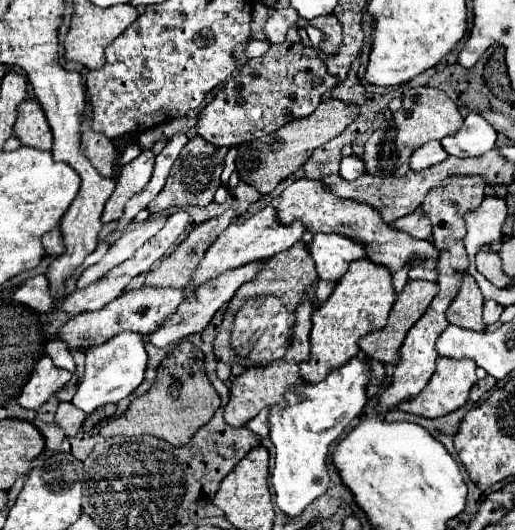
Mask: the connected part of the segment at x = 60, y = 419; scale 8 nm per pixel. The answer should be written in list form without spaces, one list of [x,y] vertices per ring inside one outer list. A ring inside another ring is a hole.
[[[59,403],[59,409],[55,413],[55,423],[65,431],[67,437],[73,437],[81,429],[85,417],[87,415],[83,415],[83,411],[79,411],[73,403]]]

